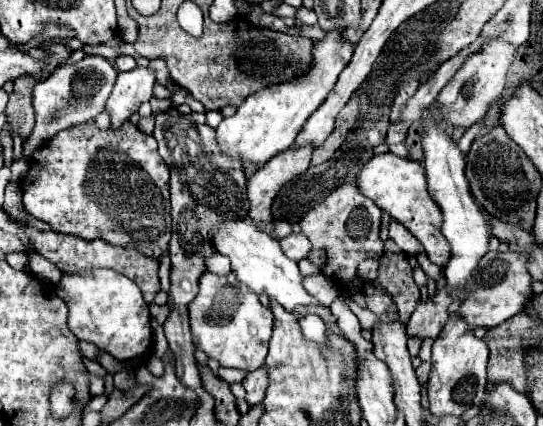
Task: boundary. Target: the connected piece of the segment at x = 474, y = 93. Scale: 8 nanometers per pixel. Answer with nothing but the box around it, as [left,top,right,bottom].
[436,37,516,129]

